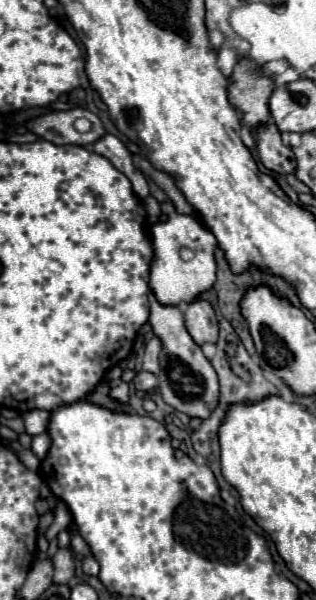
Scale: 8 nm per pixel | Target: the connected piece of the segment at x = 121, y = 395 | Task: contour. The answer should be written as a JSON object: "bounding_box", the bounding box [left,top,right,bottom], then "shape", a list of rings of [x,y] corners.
{"bounding_box":[109,383,129,405],"shape":[[[121,383],[121,385],[113,387],[111,393],[109,393],[109,397],[115,399],[115,401],[119,401],[119,403],[123,403],[123,405],[127,405],[129,403],[129,385]]]}

